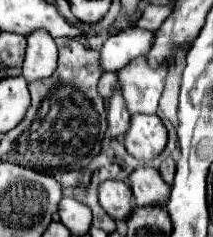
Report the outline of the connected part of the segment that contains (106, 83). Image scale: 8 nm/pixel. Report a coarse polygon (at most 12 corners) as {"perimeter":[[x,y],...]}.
{"perimeter":[[116,72],[102,74],[98,94],[110,98],[112,84],[118,80]]}

